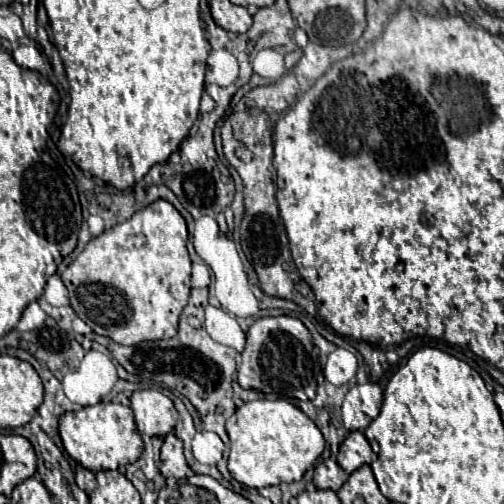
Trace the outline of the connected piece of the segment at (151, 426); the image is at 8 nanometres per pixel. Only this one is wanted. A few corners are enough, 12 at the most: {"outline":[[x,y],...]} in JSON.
{"outline":[[158,390],[130,396],[142,436],[166,436],[178,412]]}

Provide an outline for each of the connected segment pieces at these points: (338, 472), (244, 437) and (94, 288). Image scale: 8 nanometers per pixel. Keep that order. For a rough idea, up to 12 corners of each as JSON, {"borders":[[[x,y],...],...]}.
{"borders":[[[334,458],[316,466],[316,488],[336,492],[348,474]],[[285,398],[226,420],[228,472],[252,488],[300,480],[322,432]],[[166,200],[92,238],[70,306],[122,346],[172,338],[188,228]]]}

